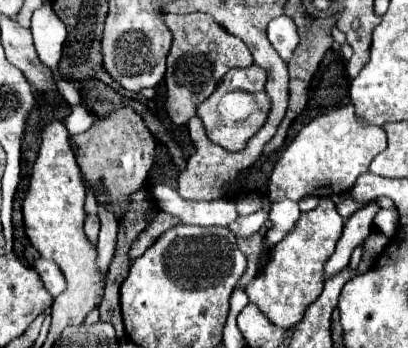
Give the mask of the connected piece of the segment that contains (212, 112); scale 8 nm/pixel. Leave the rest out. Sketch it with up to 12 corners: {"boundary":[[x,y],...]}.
{"boundary":[[230,69],[198,105],[208,139],[242,149],[264,125],[266,71]]}

